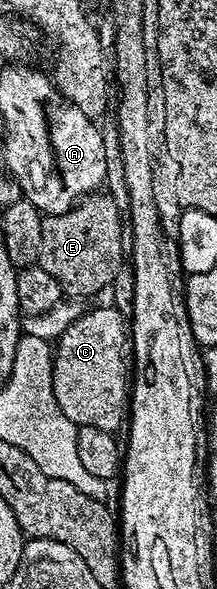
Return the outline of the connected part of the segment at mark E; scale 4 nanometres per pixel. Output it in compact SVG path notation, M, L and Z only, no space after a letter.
M106 191L91 193L67 213L51 213L43 216L42 225L43 234L36 265L56 279L67 298L90 297L113 283L122 261L124 265L124 213L123 210L122 213L118 210L117 203L106 194Z

